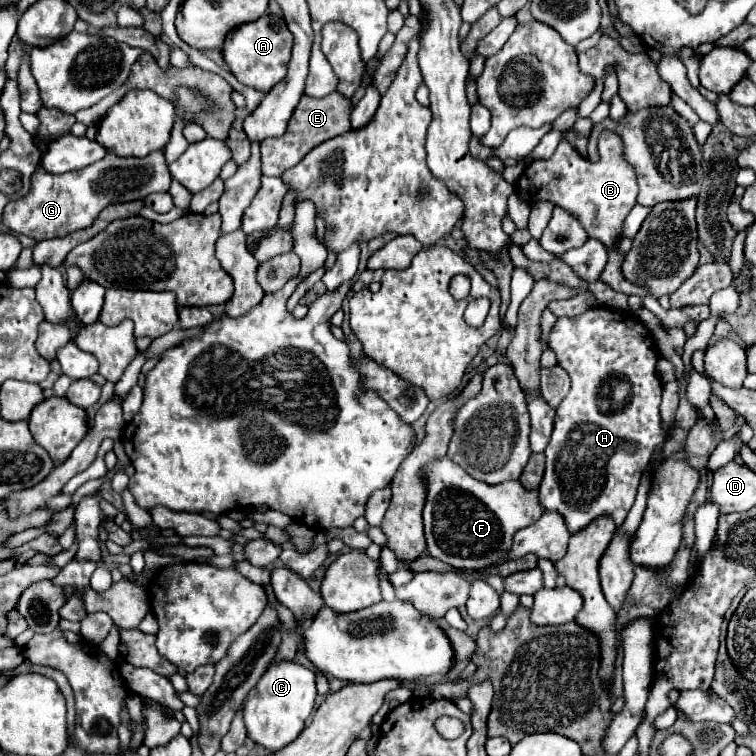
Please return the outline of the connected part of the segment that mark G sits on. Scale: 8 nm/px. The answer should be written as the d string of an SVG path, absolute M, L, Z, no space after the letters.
M163 150L147 154L147 158L119 158L109 152L103 160L95 162L93 166L59 176L43 172L43 166L39 162L35 174L31 176L29 194L5 206L3 226L11 228L13 232L25 234L37 242L55 236L61 238L75 230L91 226L99 212L109 204L143 200L149 194L167 192L169 184L171 174Z

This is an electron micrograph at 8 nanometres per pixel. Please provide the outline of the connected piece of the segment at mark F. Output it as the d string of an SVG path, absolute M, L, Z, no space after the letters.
M447 456L431 460L419 474L425 480L427 490L423 508L427 550L433 558L439 558L453 568L481 570L499 562L509 550L513 534L537 522L543 514L537 490L529 492L519 482L501 482L497 486L489 486L471 478Z

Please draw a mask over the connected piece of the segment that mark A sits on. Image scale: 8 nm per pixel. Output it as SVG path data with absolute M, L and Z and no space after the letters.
M263 14L255 22L247 22L243 26L237 26L227 34L225 44L223 44L223 58L231 70L231 74L245 86L269 92L279 80L285 78L287 74L287 62L291 58L291 46L293 46L293 36L287 30L285 18L275 16L275 14Z

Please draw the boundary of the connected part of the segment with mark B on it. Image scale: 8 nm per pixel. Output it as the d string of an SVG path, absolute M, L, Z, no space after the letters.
M561 140L555 154L549 160L531 162L521 178L517 180L519 196L531 204L549 200L555 206L561 206L575 214L589 238L603 242L607 248L613 248L621 238L621 226L625 216L635 206L637 198L637 180L635 172L623 158L601 158L597 164L579 158L579 154L571 148L569 142Z

